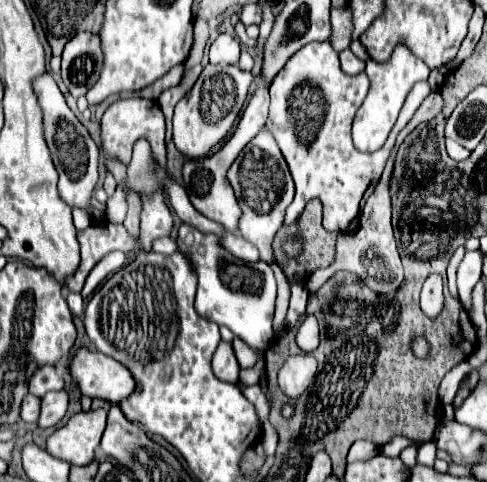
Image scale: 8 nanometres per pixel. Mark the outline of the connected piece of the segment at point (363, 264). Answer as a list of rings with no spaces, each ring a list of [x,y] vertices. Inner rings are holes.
[[[393,156],[385,164],[383,176],[381,176],[379,184],[375,186],[375,192],[367,198],[367,204],[361,210],[357,232],[341,232],[338,234],[335,264],[331,264],[325,270],[313,272],[309,276],[309,280],[307,280],[307,290],[309,292],[319,290],[335,272],[341,272],[341,270],[357,274],[359,280],[365,286],[369,286],[379,296],[395,292],[401,286],[401,282],[403,282],[403,266],[401,266],[401,258],[399,258],[399,252],[397,252],[397,244],[395,244],[395,236],[393,236],[393,226],[391,226],[391,198],[389,198],[391,168],[393,168]]]

